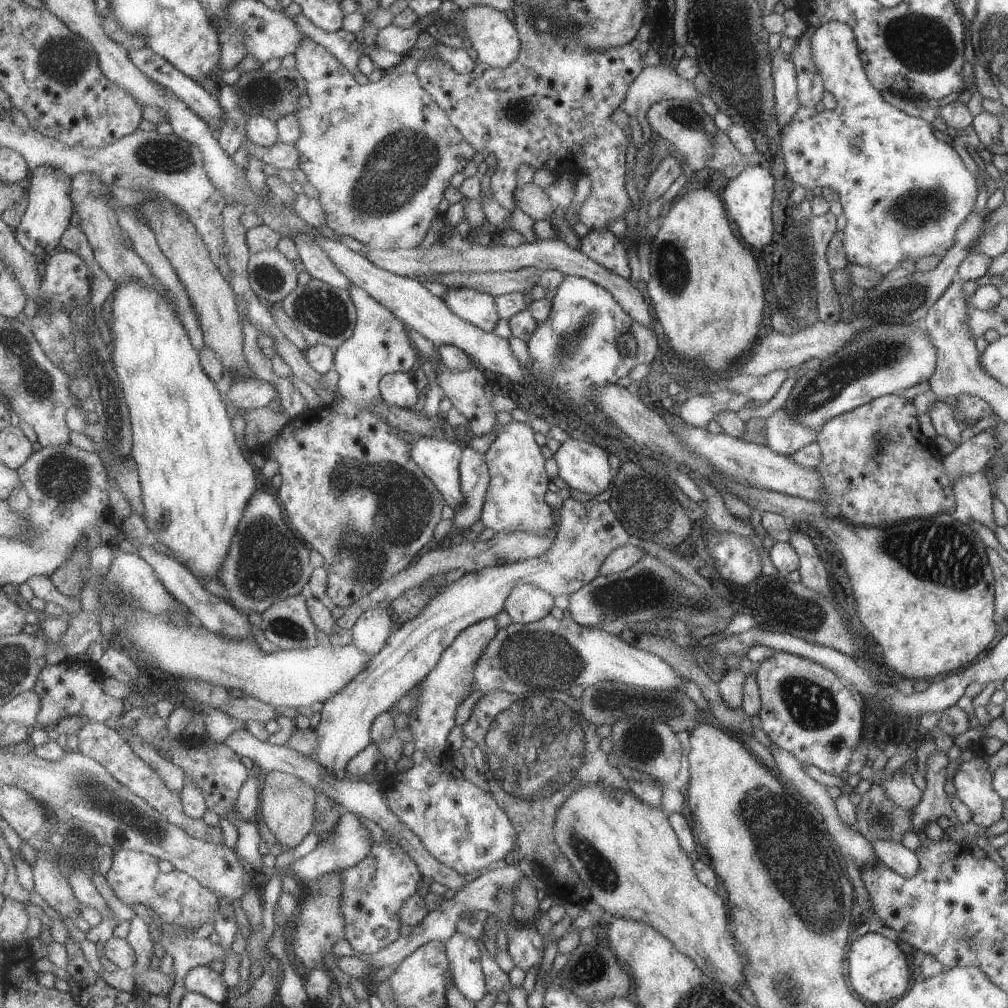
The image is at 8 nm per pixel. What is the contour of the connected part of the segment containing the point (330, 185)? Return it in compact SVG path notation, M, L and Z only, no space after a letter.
M305 37L301 46L298 48L295 56L297 63L295 69L302 75L305 84L308 86L308 96L311 98L311 105L307 108L301 108L295 115L299 117L303 127L303 136L297 141L296 147L300 152L301 170L306 174L307 180L319 192L319 200L322 202L324 209L327 213L328 226L340 236L351 236L352 238L360 241L366 247L371 249L381 250L397 250L397 249L415 249L421 246L421 242L427 238L429 226L434 218L441 216L439 212L439 204L443 202L445 190L451 184L451 178L457 172L463 172L467 162L475 156L476 148L463 136L463 133L457 128L447 111L435 100L435 97L423 89L423 85L419 84L418 79L418 66L423 60L431 60L437 58L449 63L457 72L462 75L469 75L470 72L475 70L475 60L470 56L467 48L455 48L445 45L435 45L428 49L413 48L407 55L402 57L398 65L394 65L386 69L383 73L381 80L376 83L368 82L365 85L359 84L355 80L353 73L340 61L328 48L322 44L315 42L311 37Z

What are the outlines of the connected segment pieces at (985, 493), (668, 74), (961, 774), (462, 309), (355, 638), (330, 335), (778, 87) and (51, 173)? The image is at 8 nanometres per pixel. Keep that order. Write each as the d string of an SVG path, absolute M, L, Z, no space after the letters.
M982 472L959 475L956 481L952 482L952 491L954 504L965 506L971 519L990 530L996 527L992 517L992 486Z
M675 64L656 67L644 66L638 74L638 78L630 84L630 88L626 92L626 98L623 99L621 109L628 116L634 116L637 122L641 124L640 128L645 128L647 132L649 132L649 128L647 128L647 119L645 120L645 111L651 104L661 99L681 99L682 101L698 102L700 95L702 95L695 89L692 80L682 79L674 68Z
M978 748L971 760L962 761L952 778L958 798L971 812L971 821L987 828L1001 818L1002 800L991 787L992 772L987 769L989 756Z
M469 287L448 288L441 297L450 309L485 332L494 332L502 320L496 297Z
M383 608L365 611L352 630L352 643L370 657L374 657L386 647L396 628L395 622Z
M311 278L307 285L298 286L285 297L283 307L306 336L310 347L322 344L337 350L354 335L358 310L347 289L335 288L322 280Z
M779 47L773 49L770 54L770 73L774 88L776 119L780 126L790 121L799 108L797 98L796 70L790 56L783 53Z
M43 165L32 169L28 191L29 204L21 224L15 229L19 242L40 261L46 261L61 248L65 231L71 227L71 218L76 212L70 190L72 178L60 168Z

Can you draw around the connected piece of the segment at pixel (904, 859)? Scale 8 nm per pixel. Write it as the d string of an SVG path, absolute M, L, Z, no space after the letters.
M874 840L870 842L874 856L893 872L904 877L915 874L918 860L913 851L903 847L900 842Z

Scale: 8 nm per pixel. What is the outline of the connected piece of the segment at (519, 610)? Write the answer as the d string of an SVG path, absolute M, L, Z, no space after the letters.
M520 584L506 602L506 612L515 623L529 624L549 615L555 606L555 597L534 584Z

